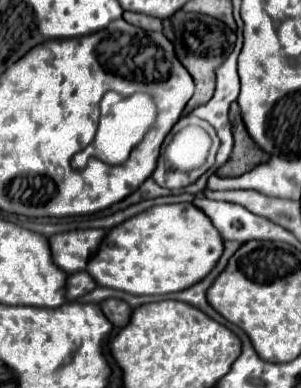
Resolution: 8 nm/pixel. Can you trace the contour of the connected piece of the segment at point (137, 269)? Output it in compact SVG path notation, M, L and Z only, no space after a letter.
M176 203L176 205L156 205L150 207L124 223L108 229L106 237L102 239L96 255L88 261L86 271L100 287L120 289L132 295L168 295L176 291L184 291L190 285L202 281L216 261L222 255L222 237L210 219L196 209L192 203Z

